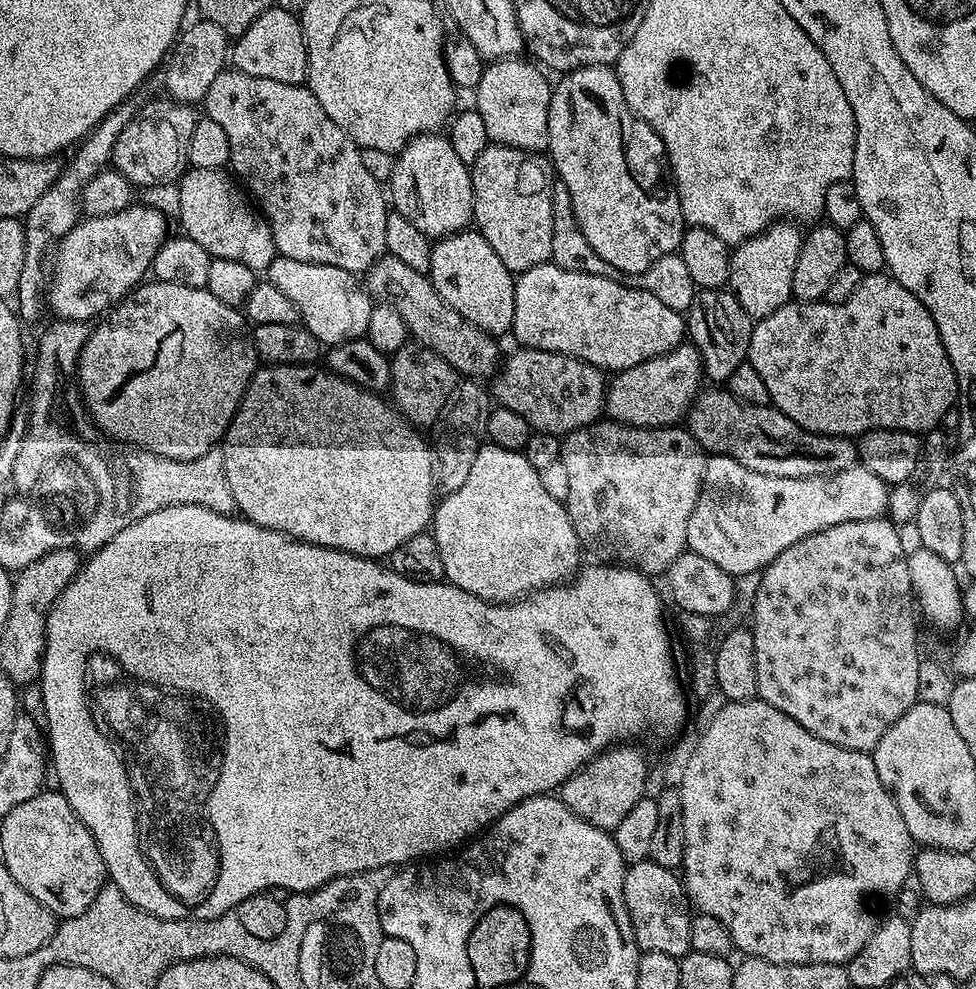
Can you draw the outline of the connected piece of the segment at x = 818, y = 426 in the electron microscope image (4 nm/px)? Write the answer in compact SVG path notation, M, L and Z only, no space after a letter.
M891 274L865 275L863 282L858 286L858 290L854 290L854 294L850 294L850 298L846 298L846 302L842 302L841 304L829 304L827 302L789 302L781 306L778 310L774 310L774 314L755 321L752 325L752 337L750 338L750 346L748 347L747 363L752 364L754 370L758 370L758 375L762 378L762 382L766 382L766 390L770 390L770 398L775 408L782 414L786 414L794 422L798 422L798 426L802 426L811 432L816 432L819 436L859 438L863 432L869 432L871 428L889 428L890 430L906 430L907 432L923 434L937 427L937 425L941 423L940 419L942 419L951 408L953 411L954 405L958 400L958 385L956 375L954 374L954 366L946 354L946 346L942 346L942 338L938 334L938 326L934 326L934 318L930 314L930 310L926 310L926 306L922 306L922 302L918 302L918 298L914 298L914 294L910 294L910 290L906 290L906 286L899 284Z

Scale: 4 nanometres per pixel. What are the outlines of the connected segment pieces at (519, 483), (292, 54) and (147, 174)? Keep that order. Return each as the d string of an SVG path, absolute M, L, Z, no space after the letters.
M486 442L478 450L478 454L474 458L474 466L470 466L470 474L466 477L466 482L462 482L462 486L458 486L458 490L447 493L437 503L430 525L430 535L438 542L438 554L442 554L444 580L456 588L474 594L478 598L489 600L491 604L510 604L514 600L550 588L554 584L563 584L575 577L582 564L582 561L580 561L580 555L582 555L580 539L570 522L567 507L561 501L550 498L550 493L542 486L542 478L539 472L536 471L534 466L530 466L530 462L526 462L523 451L506 450L491 442Z
M273 6L263 12L230 48L230 64L235 71L254 74L254 78L270 78L274 82L304 84L308 78L308 51L297 13Z
M171 98L163 99L137 107L132 121L118 134L112 151L111 167L141 189L175 184L189 167L190 137L198 119L197 109Z

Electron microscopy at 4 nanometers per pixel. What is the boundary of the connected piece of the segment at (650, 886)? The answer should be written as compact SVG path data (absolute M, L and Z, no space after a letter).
M646 859L637 864L629 864L624 869L624 901L630 914L636 945L641 952L670 954L677 958L690 951L690 911L688 893L684 891L684 881L673 869L658 866L658 862Z

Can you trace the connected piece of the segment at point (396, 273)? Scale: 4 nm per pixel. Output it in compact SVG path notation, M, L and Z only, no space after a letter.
M385 254L368 269L366 287L369 296L394 306L394 310L402 314L415 343L434 350L446 362L450 362L450 366L461 377L488 378L497 371L502 360L500 348L496 345L499 343L478 326L466 322L458 310L446 306L425 273L410 270L406 262L398 262L398 258Z

